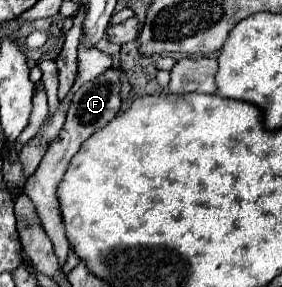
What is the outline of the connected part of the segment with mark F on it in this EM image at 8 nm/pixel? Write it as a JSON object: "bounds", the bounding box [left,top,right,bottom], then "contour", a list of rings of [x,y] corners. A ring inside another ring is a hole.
{"bounds":[26,67,120,269],"contour":[[[110,67],[106,71],[106,75],[102,73],[100,77],[96,77],[94,81],[88,81],[84,83],[76,93],[74,93],[74,99],[72,99],[72,105],[68,109],[68,115],[66,115],[66,123],[60,131],[60,135],[50,143],[48,151],[44,153],[38,169],[26,179],[26,195],[32,199],[32,203],[36,205],[38,209],[38,215],[42,219],[42,225],[44,225],[44,231],[46,235],[50,237],[52,245],[54,245],[54,253],[60,261],[60,269],[66,265],[66,255],[70,251],[70,243],[66,239],[66,231],[64,231],[64,219],[62,219],[62,213],[60,213],[60,203],[58,203],[58,195],[56,195],[56,189],[70,165],[70,159],[74,157],[74,153],[80,149],[80,145],[90,137],[94,135],[98,129],[106,127],[120,111],[120,79],[118,79],[118,67]]]}

